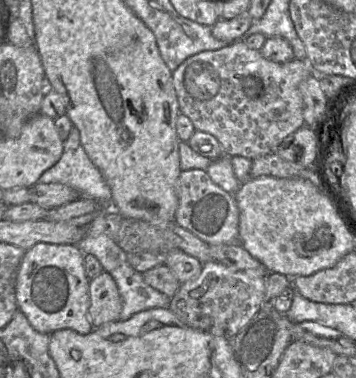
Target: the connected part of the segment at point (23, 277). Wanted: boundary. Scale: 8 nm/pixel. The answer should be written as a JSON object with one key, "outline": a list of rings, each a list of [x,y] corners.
{"outline":[[[37,243],[25,251],[16,278],[18,309],[31,326],[50,335],[68,328],[89,334],[94,328],[88,316],[89,279],[85,274],[84,253],[73,244]]]}

